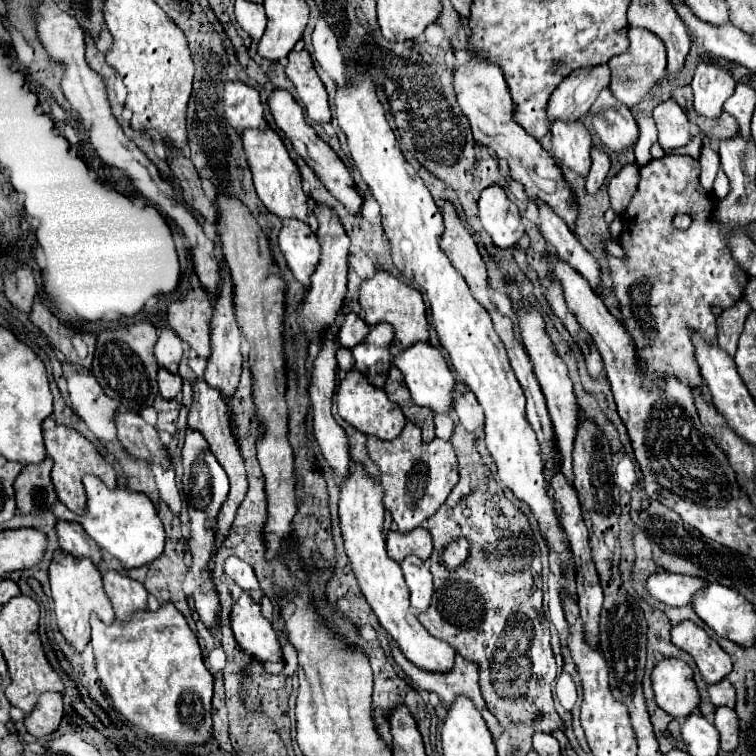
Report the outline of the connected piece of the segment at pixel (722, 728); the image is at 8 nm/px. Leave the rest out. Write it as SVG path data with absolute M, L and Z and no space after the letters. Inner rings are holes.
M731 707L715 711L715 727L721 733L721 751L733 751L739 745L739 717Z

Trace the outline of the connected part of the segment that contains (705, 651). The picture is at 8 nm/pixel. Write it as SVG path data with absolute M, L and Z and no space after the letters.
M693 621L675 625L671 629L671 641L693 657L705 683L717 683L731 673L731 657Z

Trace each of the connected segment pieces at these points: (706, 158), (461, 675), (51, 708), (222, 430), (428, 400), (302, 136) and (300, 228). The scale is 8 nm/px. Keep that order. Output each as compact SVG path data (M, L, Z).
M703 137L699 163L701 163L701 185L705 189L711 189L713 187L713 179L715 179L715 175L719 171L719 153L711 149L709 137Z
M391 641L391 651L393 651L393 657L395 661L401 665L401 669L425 691L435 691L439 695L439 699L451 707L455 703L455 699L459 695L467 695L473 705L479 709L479 713L483 715L491 735L497 739L503 729L499 727L497 719L489 713L483 697L481 697L481 691L479 691L479 675L477 675L477 667L475 663L467 661L467 659L461 659L461 655L455 657L455 667L447 673L447 675L431 675L431 673L425 673L425 671L419 671L411 661L403 659L403 653L399 651L399 647L395 647L395 643Z
M43 693L33 713L25 719L25 727L31 735L45 737L59 729L61 719L63 719L63 695L61 693Z
M203 379L197 381L197 389L195 389L195 395L193 395L193 405L191 405L191 411L189 411L189 429L191 431L199 431L207 439L209 451L219 459L219 465L229 475L229 483L231 483L229 495L227 495L225 503L221 505L219 515L215 519L207 521L207 527L215 533L215 547L221 547L223 539L227 539L227 535L229 535L229 527L231 527L231 523L235 519L237 507L245 499L245 493L247 493L247 475L245 475L243 459L239 455L239 447L237 447L237 443L233 439L233 433L231 433L231 427L229 427L227 405L223 403L223 397L215 389L211 389L211 387L207 387L207 383L203 383Z
M415 343L409 347L409 351L403 351L393 357L393 365L401 369L405 377L405 385L409 387L411 399L421 405L429 407L433 413L447 413L453 409L453 397L455 397L455 377L449 369L443 353L435 349L431 343Z
M281 89L273 91L271 97L269 97L269 107L271 107L271 113L273 113L273 117L275 117L277 127L291 139L295 153L315 171L315 175L323 181L323 185L329 189L329 193L331 193L333 197L337 197L351 215L361 215L363 197L359 195L359 191L357 191L357 187L355 187L355 181L353 181L353 177L351 177L351 171L349 171L347 165L339 159L339 155L315 133L315 129L309 125L309 121L305 121L303 109L301 109L301 105L297 105L297 101L291 97L291 93L281 91Z
M287 219L283 221L283 229L279 233L279 247L287 259L289 269L293 275L309 287L309 279L319 263L321 245L317 233L303 221Z

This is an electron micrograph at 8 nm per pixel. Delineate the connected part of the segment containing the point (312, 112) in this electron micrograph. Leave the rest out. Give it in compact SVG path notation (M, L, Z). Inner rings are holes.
M305 49L289 53L289 63L285 67L285 73L293 81L309 117L319 123L331 121L327 91L313 67L311 55Z

